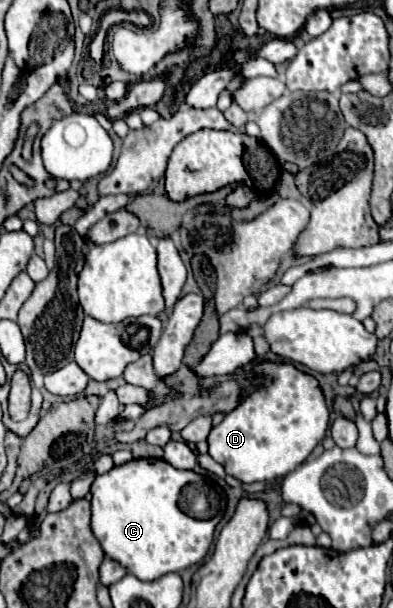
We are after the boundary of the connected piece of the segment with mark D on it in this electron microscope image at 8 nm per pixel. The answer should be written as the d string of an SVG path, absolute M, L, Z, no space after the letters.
M259 363L255 373L271 375L273 383L269 387L245 393L241 397L241 405L235 411L231 411L209 433L209 453L211 453L211 457L217 463L221 463L229 475L237 477L243 483L267 481L267 479L273 479L273 477L283 477L285 473L293 471L321 443L321 439L325 437L325 431L329 427L329 409L327 409L325 399L319 391L319 385L313 377L299 373L293 365L287 365L287 363Z

